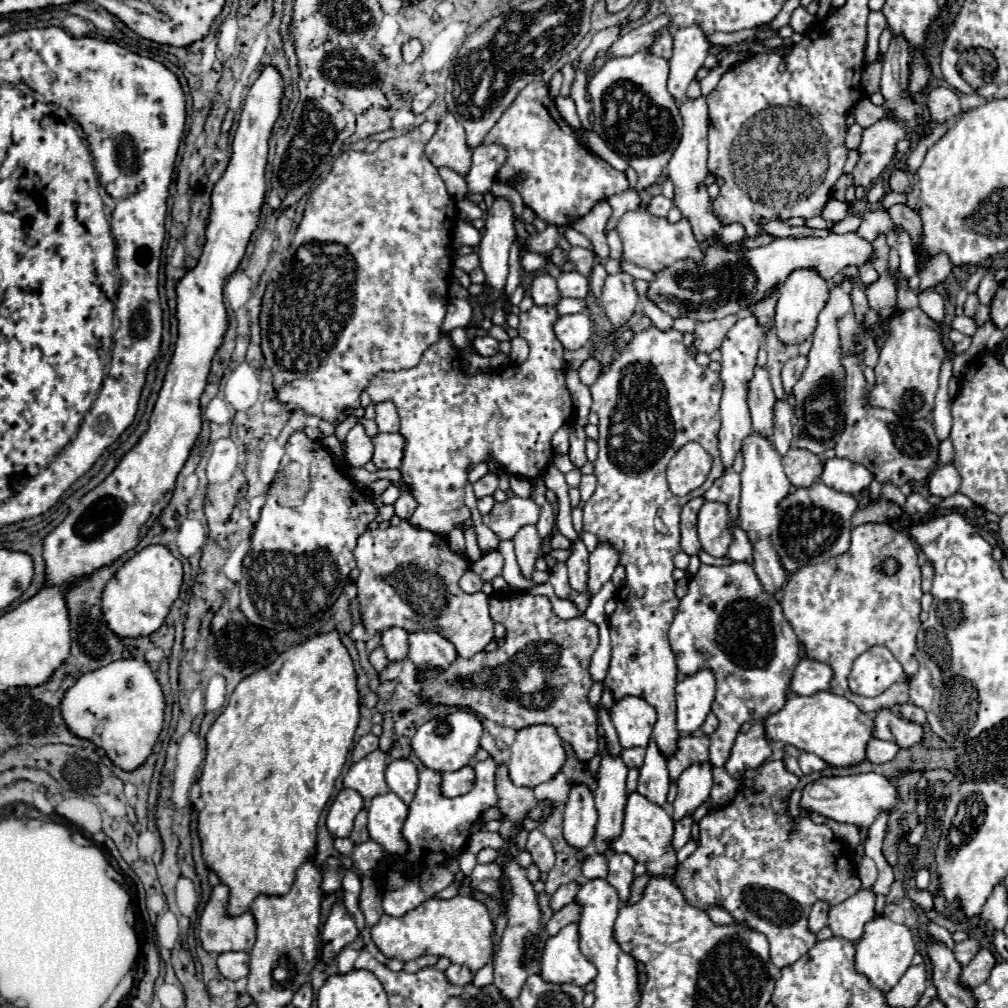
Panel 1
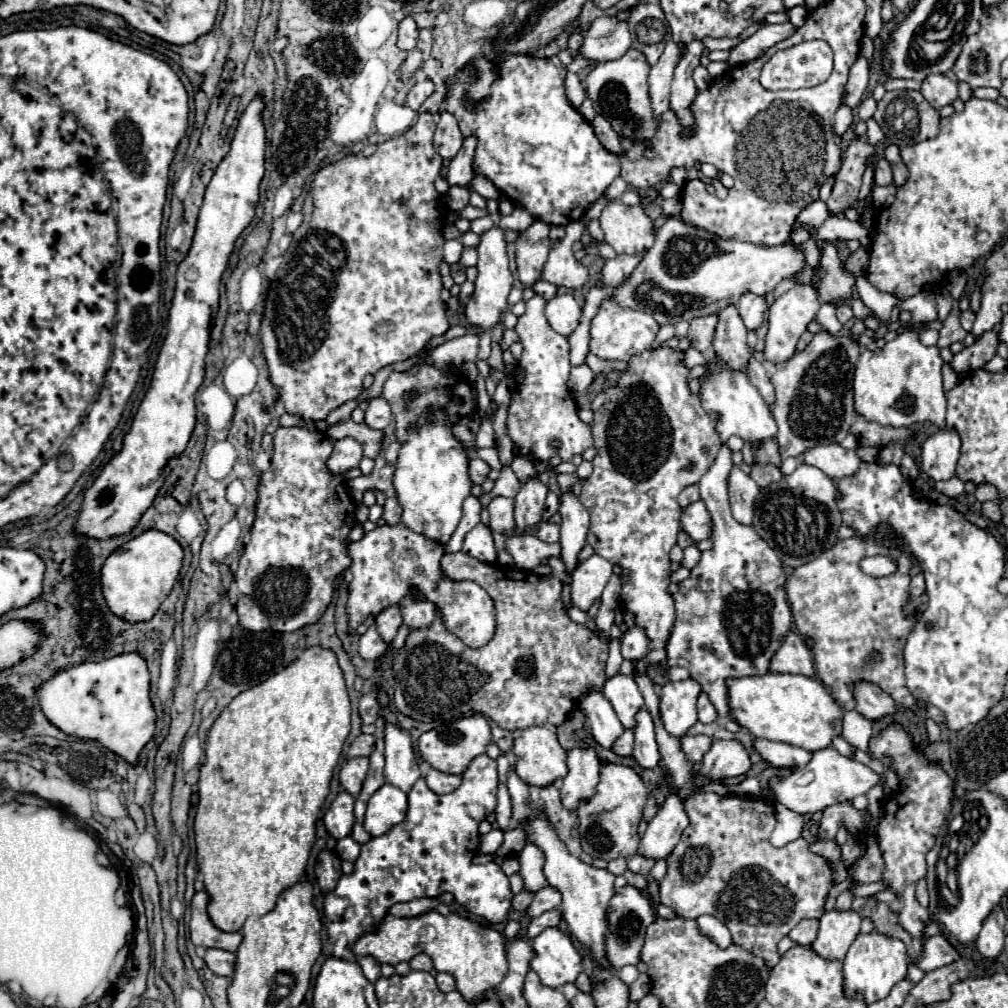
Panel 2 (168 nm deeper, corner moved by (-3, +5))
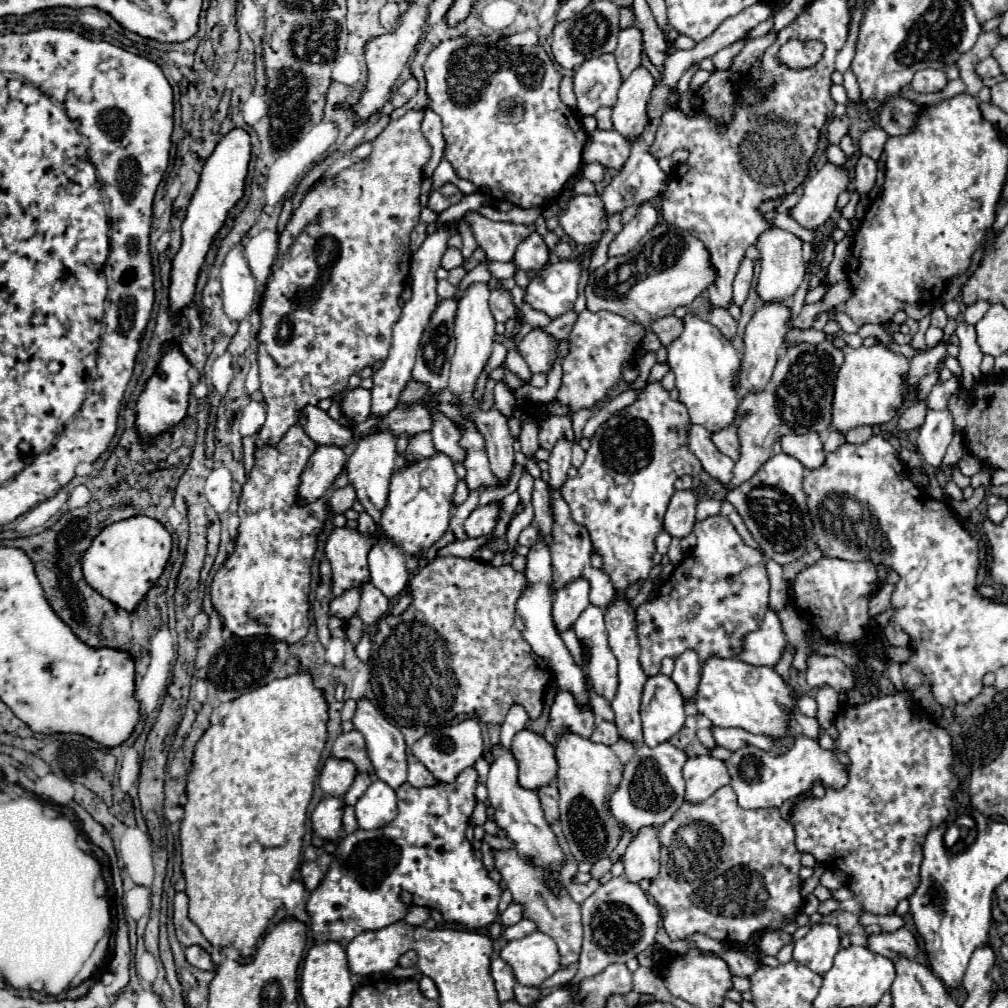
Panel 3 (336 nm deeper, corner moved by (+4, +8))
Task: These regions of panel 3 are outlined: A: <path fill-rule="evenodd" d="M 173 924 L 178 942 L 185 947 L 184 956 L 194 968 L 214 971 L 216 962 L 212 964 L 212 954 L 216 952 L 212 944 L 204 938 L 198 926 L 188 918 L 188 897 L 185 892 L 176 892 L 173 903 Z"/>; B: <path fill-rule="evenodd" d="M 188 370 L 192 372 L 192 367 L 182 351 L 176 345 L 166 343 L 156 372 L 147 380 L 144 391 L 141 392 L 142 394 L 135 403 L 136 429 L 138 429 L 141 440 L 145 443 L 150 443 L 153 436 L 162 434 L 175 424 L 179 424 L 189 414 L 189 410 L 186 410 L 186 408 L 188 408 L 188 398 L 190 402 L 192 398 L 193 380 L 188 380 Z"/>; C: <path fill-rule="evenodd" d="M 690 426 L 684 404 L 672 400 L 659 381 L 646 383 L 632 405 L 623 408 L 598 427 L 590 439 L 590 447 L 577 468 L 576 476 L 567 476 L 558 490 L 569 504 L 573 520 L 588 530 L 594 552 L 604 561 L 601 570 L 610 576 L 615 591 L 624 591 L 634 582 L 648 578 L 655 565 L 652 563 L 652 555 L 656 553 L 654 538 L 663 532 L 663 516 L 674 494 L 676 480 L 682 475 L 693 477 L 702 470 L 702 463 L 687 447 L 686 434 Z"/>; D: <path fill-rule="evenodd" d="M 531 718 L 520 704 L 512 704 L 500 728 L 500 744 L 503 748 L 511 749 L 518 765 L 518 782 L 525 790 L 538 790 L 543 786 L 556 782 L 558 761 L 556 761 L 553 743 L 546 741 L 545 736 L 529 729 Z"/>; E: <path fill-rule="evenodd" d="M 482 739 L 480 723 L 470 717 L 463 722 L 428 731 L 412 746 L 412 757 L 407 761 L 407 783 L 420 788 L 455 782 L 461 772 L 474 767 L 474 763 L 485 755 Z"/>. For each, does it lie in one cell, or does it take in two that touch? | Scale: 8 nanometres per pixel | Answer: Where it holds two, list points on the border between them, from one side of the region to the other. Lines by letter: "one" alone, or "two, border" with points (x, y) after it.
A: two, border (185, 947), (196, 944), (211, 954)
B: one
C: one
D: two, border (527, 727), (520, 729), (513, 736), (511, 748)
E: two, border (411, 757), (414, 757), (438, 782)

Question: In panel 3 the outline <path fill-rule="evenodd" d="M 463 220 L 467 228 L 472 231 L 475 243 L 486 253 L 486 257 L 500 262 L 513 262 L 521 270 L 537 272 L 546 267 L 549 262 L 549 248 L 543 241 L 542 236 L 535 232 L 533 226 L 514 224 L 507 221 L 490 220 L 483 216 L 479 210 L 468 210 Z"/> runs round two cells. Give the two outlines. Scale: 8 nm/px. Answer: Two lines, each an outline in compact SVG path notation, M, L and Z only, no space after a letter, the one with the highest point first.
M468 210L468 212L465 212L463 220L466 221L467 228L472 231L472 236L474 236L478 248L486 253L485 256L500 262L513 262L515 249L519 241L534 231L533 226L490 220L489 217L483 216L479 210Z
M533 231L519 241L513 263L521 270L537 272L549 262L549 248L538 232Z

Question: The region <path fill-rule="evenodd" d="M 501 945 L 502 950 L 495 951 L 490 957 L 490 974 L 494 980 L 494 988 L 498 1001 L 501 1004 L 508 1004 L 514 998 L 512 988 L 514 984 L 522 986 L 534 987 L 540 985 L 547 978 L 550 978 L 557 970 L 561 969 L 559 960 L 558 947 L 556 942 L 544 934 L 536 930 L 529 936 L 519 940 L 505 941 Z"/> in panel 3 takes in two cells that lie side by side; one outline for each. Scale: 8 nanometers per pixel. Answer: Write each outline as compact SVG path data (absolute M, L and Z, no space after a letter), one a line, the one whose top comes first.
M536 930L529 936L519 940L505 941L501 945L504 946L502 946L502 950L497 950L497 956L503 963L506 963L507 971L514 975L517 984L529 987L540 985L541 982L561 969L556 942L544 932Z
M495 951L490 957L490 974L492 980L494 980L494 988L496 995L498 995L498 1001L501 1004L508 1004L514 998L514 993L512 988L516 984L514 975L511 975L507 971L506 963L503 963L501 959L497 956Z

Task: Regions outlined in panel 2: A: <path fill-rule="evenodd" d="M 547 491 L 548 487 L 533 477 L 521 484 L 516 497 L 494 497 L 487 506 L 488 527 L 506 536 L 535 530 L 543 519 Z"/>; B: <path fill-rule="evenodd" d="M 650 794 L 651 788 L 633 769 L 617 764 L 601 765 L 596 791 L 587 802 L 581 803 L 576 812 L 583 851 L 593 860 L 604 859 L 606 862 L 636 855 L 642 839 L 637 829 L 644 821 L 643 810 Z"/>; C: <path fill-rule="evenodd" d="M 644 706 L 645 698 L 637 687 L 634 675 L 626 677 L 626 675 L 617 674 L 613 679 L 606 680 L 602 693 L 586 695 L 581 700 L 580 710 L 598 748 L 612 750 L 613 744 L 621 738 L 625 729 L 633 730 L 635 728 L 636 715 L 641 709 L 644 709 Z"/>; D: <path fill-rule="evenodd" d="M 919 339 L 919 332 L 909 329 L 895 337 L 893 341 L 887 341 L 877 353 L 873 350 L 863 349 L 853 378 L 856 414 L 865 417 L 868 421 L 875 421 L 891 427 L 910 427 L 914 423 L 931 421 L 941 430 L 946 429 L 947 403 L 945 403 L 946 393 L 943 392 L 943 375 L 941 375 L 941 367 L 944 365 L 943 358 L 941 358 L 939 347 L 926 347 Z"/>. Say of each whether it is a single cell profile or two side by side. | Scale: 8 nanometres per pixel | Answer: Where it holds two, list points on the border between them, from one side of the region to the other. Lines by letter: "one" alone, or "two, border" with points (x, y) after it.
A: two, border (514, 498), (513, 518), (517, 530)
B: one
C: two, border (602, 693), (614, 711), (624, 729)
D: one

